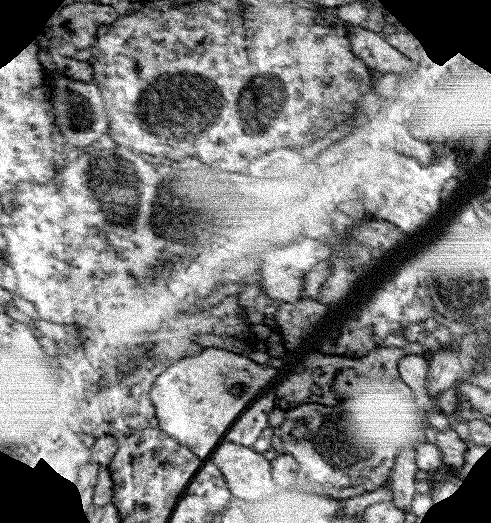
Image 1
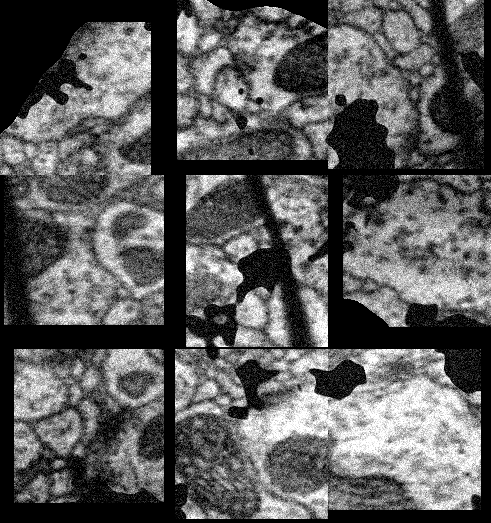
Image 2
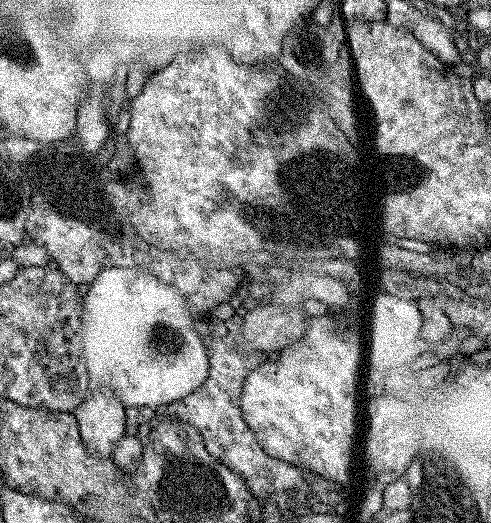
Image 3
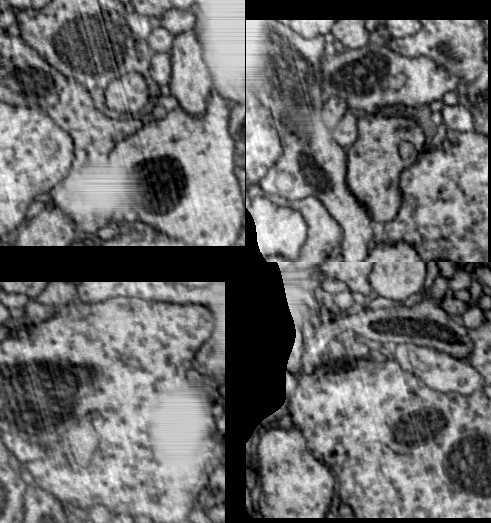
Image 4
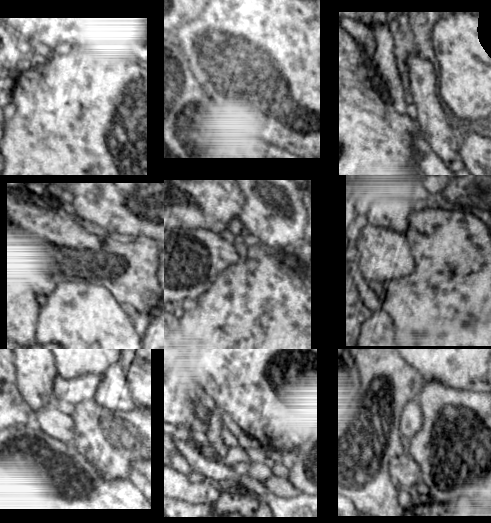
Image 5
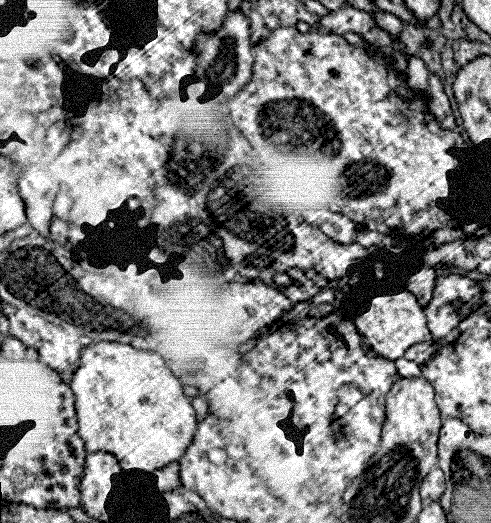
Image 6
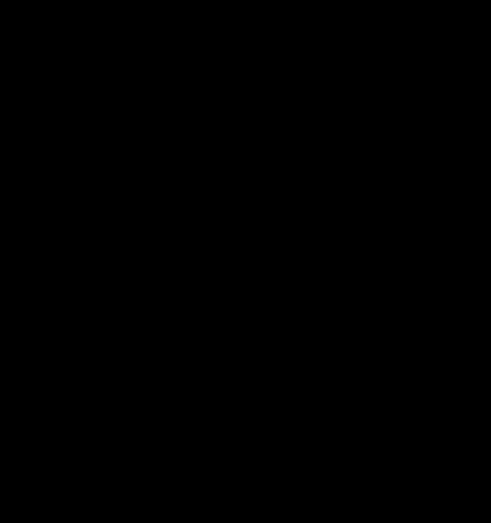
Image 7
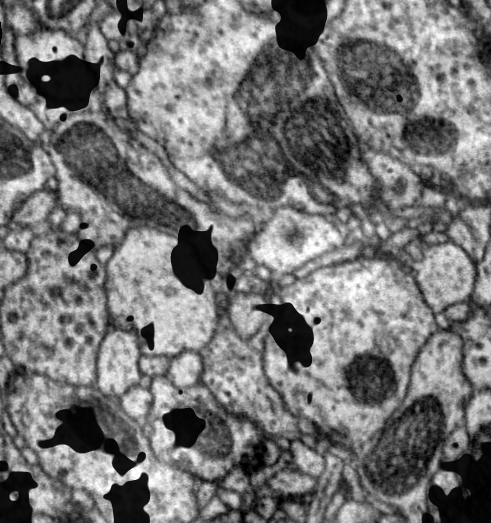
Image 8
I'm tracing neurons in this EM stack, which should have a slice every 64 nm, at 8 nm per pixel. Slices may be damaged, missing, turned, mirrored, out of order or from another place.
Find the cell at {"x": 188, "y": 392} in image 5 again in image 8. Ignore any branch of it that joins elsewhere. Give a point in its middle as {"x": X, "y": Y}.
{"x": 233, "y": 369}

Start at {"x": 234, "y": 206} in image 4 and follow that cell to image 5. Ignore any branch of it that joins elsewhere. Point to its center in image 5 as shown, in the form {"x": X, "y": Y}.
{"x": 79, "y": 315}

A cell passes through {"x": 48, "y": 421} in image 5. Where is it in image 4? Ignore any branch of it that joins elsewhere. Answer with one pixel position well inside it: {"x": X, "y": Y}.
{"x": 159, "y": 70}

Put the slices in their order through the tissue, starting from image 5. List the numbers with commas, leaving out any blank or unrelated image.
5, 2, 8, 6, 1, 3, 4

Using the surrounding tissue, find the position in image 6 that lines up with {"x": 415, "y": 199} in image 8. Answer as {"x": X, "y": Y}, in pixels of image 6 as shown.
{"x": 354, "y": 246}

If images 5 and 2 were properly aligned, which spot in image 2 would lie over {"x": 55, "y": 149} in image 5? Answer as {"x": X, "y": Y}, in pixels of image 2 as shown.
{"x": 422, "y": 437}

